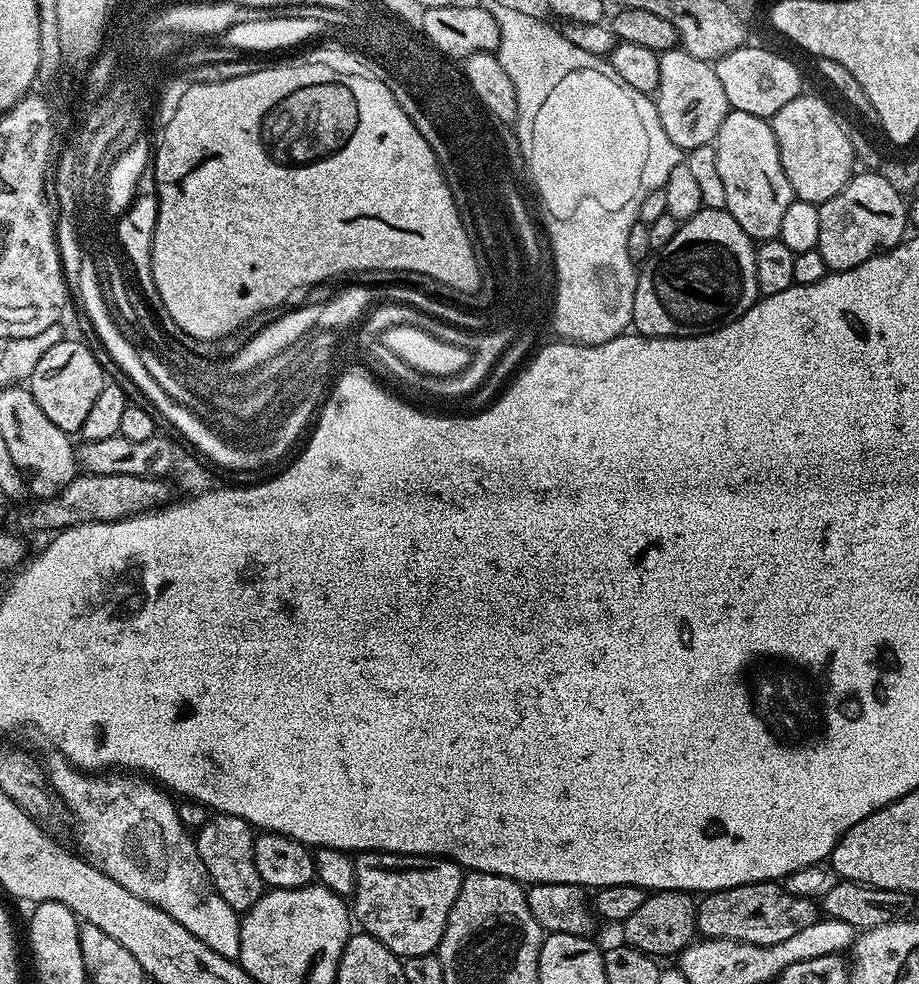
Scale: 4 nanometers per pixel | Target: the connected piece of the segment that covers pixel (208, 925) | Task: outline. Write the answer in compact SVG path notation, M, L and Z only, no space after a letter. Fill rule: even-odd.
M67 762L59 763L53 766L52 776L50 772L50 787L60 797L67 815L72 815L72 820L76 823L76 840L80 843L79 851L83 859L114 878L118 886L126 886L130 894L170 914L170 918L186 926L194 938L206 942L214 954L222 954L222 958L227 960L239 961L241 917L230 906L226 906L209 880L208 871L202 866L202 858L196 849L193 833L178 818L177 801L161 785L140 774L93 774L74 768Z

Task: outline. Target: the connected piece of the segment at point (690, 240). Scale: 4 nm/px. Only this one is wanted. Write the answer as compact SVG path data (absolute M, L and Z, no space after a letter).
M701 208L698 214L694 214L694 218L683 221L680 229L674 234L674 238L670 238L670 242L666 242L666 246L662 246L659 250L653 251L639 269L636 277L636 293L634 294L634 314L632 315L632 324L634 325L635 331L639 335L649 338L700 336L703 332L713 332L730 322L734 322L739 316L746 314L746 310L750 310L750 306L755 304L760 296L758 278L754 274L755 257L756 244L748 237L746 230L742 230L742 226L738 226L738 222L734 222L734 218L727 210L723 208Z

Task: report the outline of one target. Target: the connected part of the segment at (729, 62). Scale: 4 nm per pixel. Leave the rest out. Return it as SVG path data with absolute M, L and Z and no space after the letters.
M735 48L730 54L715 61L718 82L722 82L722 90L726 90L729 109L771 118L786 102L801 95L800 72L784 56L771 52L768 48Z

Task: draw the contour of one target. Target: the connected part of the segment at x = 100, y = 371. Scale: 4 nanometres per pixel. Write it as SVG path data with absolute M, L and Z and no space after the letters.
M65 338L59 340L42 358L38 366L34 366L34 374L30 381L30 391L39 409L64 432L79 433L82 422L86 422L86 414L90 414L90 406L94 406L98 394L102 394L102 386L106 382L104 368L100 360L80 340Z

